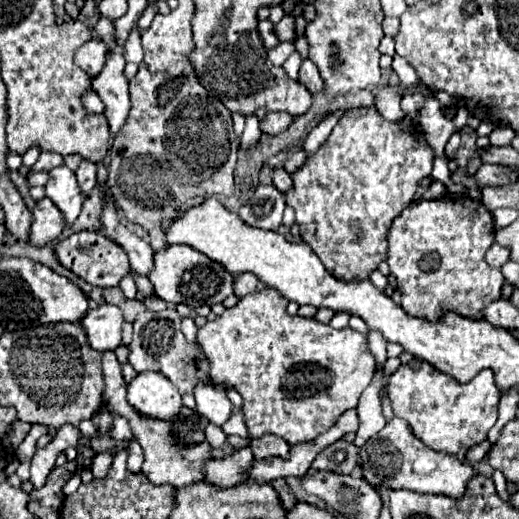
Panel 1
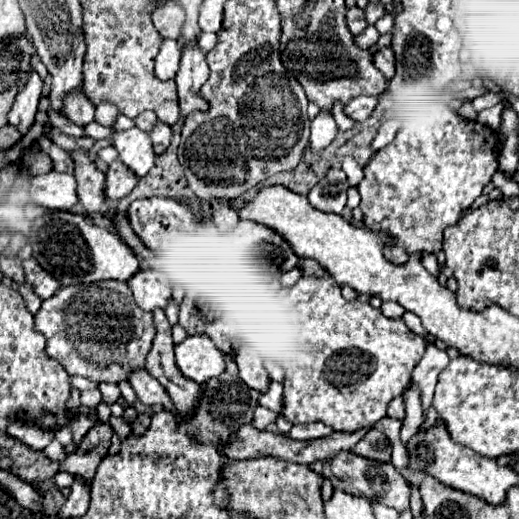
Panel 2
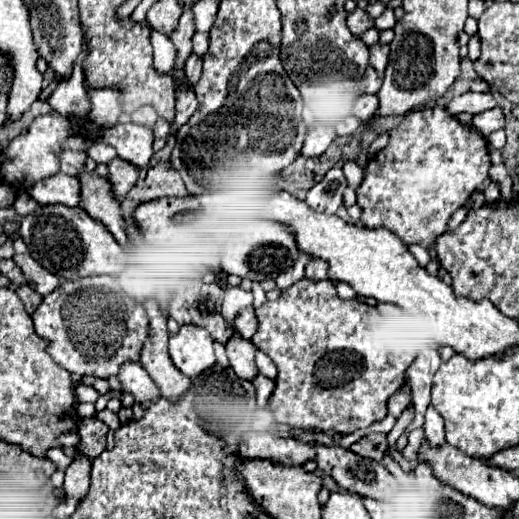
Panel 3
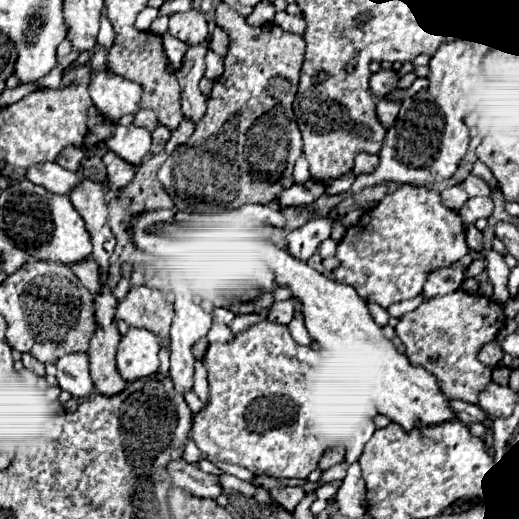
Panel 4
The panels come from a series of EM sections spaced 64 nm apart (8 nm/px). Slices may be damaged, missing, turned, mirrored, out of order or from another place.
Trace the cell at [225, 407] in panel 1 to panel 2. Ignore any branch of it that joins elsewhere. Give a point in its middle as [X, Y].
[251, 366]

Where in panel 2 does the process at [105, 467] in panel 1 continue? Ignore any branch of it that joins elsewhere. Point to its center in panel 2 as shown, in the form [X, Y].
[140, 428]

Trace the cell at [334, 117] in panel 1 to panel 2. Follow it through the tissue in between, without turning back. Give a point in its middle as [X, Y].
[386, 133]

